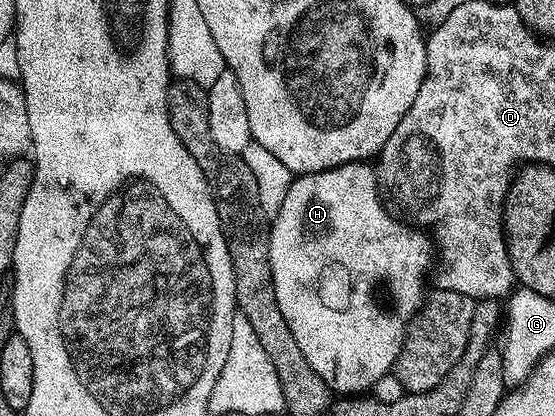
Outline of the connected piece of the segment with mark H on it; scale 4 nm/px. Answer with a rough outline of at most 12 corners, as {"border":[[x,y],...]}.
{"border":[[371,163],[293,179],[278,310],[336,394],[389,375],[434,244]]}

